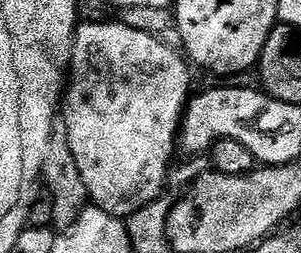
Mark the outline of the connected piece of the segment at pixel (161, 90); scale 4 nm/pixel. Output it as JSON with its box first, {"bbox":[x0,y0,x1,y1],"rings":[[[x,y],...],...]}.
{"bbox":[61,19,193,219],"rings":[[[115,19],[115,21],[91,21],[88,25],[80,24],[76,28],[69,76],[65,81],[65,92],[61,102],[61,116],[69,127],[69,147],[73,151],[73,159],[77,159],[77,167],[81,170],[81,179],[85,179],[88,198],[98,208],[109,211],[109,215],[126,219],[162,194],[159,192],[162,191],[163,184],[167,181],[167,168],[171,165],[171,156],[174,155],[175,149],[177,153],[177,142],[179,140],[179,130],[183,123],[183,114],[193,93],[191,73],[187,70],[186,64],[188,65],[188,62],[181,56],[178,48],[161,43],[153,35],[147,35],[145,31],[129,27],[119,19]]]}

